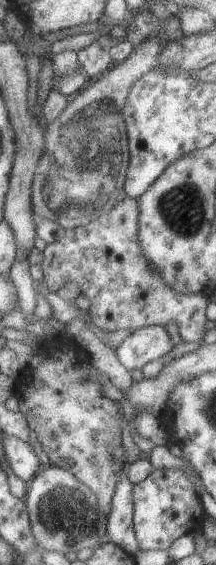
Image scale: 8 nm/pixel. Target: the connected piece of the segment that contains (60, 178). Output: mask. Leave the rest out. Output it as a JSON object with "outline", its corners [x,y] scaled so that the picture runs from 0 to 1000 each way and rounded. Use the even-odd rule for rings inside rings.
{"outline":[[[690,69],[648,78],[579,110],[537,112],[458,136],[426,140],[394,158],[324,175],[310,191],[245,214],[204,221],[204,260],[144,335],[144,361],[162,386],[236,388],[273,402],[356,404],[495,379],[569,345],[583,308],[602,292],[593,235],[565,207],[616,147],[741,112],[750,85],[731,71]]]}

